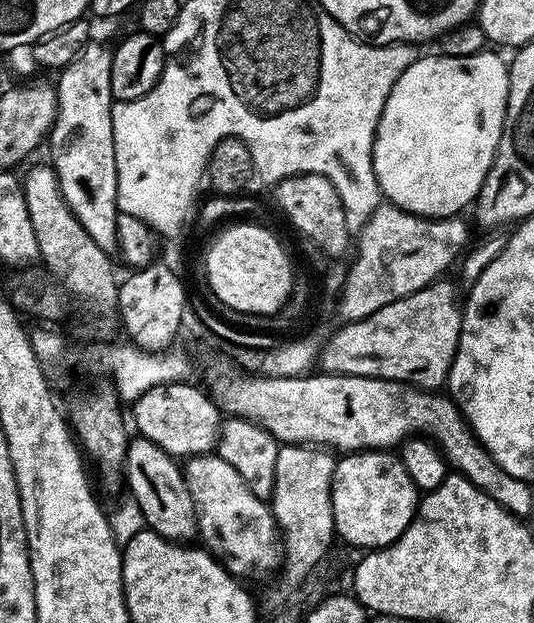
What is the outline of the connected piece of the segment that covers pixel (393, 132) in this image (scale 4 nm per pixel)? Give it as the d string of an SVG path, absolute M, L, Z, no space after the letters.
M485 49L467 55L466 57L450 57L439 53L431 53L425 57L417 57L414 62L394 81L394 89L390 89L390 97L386 97L386 105L380 114L380 120L376 126L376 136L372 146L372 164L374 165L374 177L380 186L381 196L395 207L403 211L409 211L415 215L424 215L428 219L447 219L461 214L463 207L471 208L480 194L482 185L488 176L490 165L494 161L494 153L498 149L498 141L502 137L504 118L506 117L506 105L508 104L508 68L509 64L504 63L495 55L492 49Z

